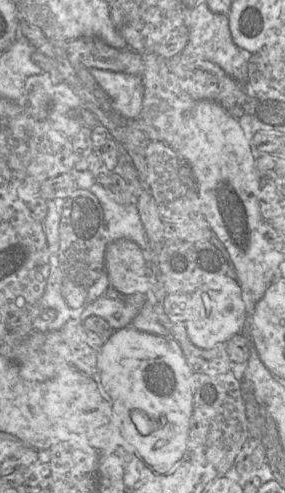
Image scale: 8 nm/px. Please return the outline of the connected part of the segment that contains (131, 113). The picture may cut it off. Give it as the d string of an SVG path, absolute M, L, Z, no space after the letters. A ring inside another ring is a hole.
M98 68L89 71L124 117L135 119L140 115L144 90L140 76Z

